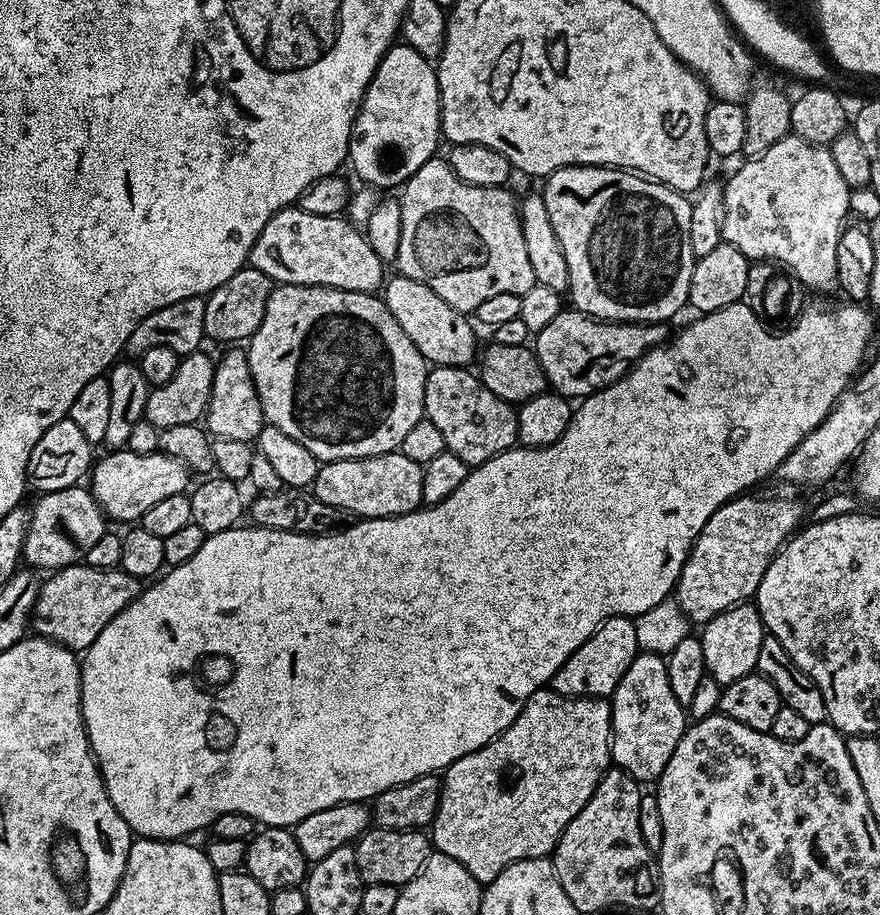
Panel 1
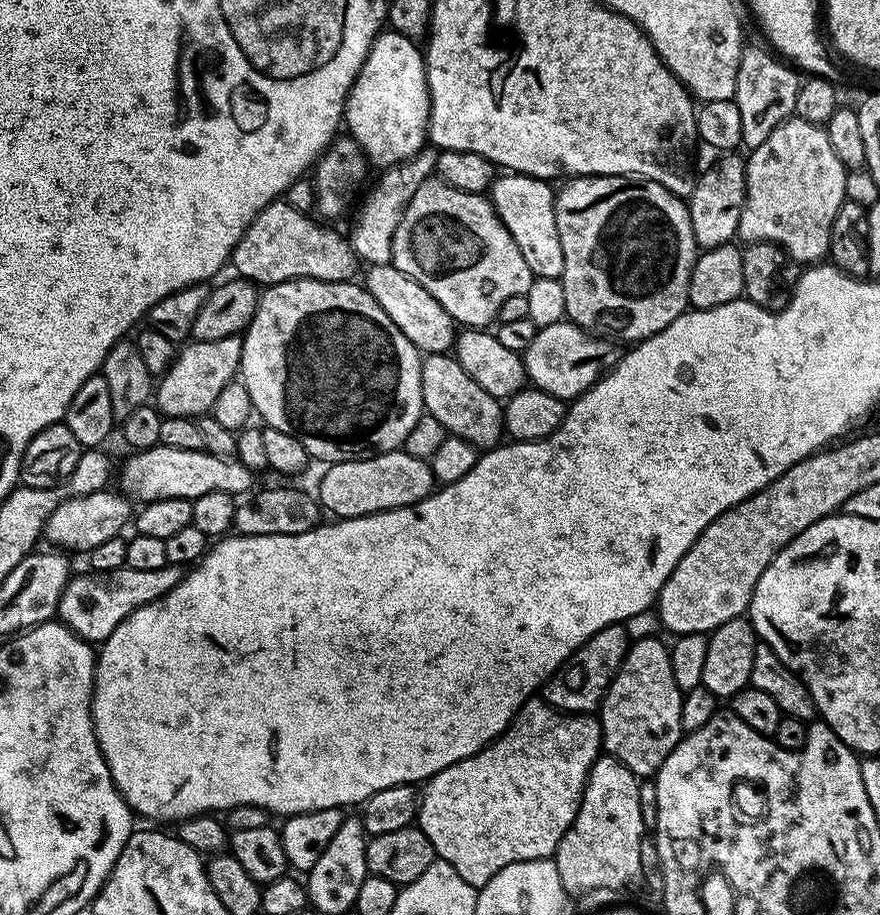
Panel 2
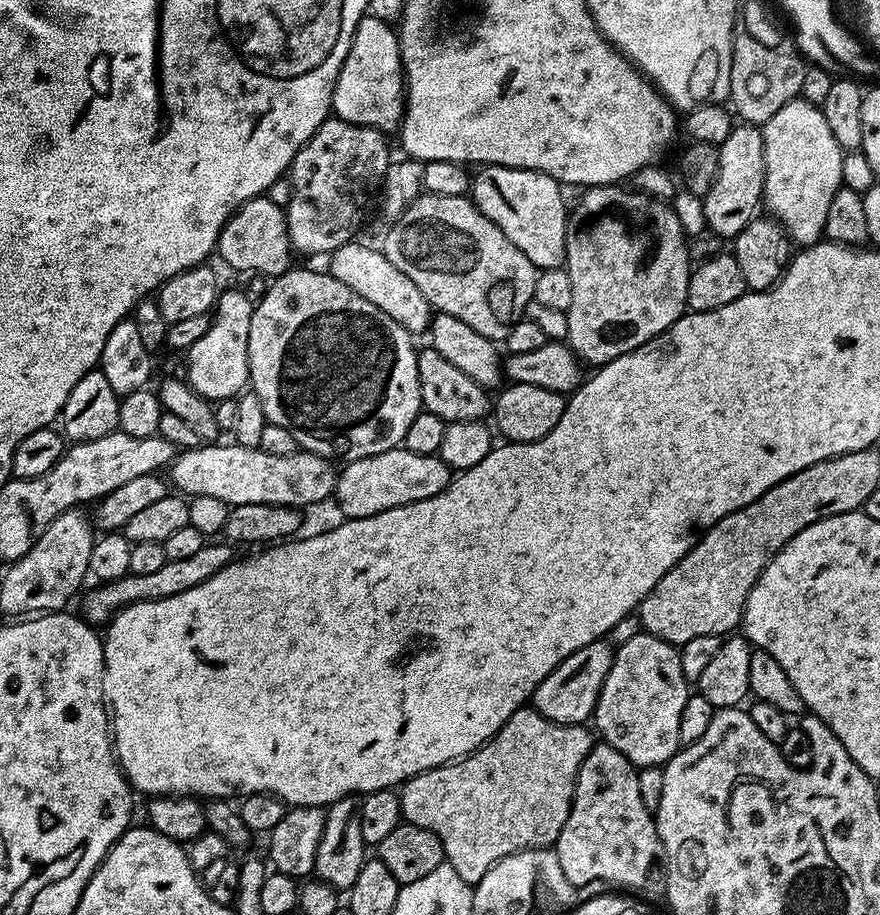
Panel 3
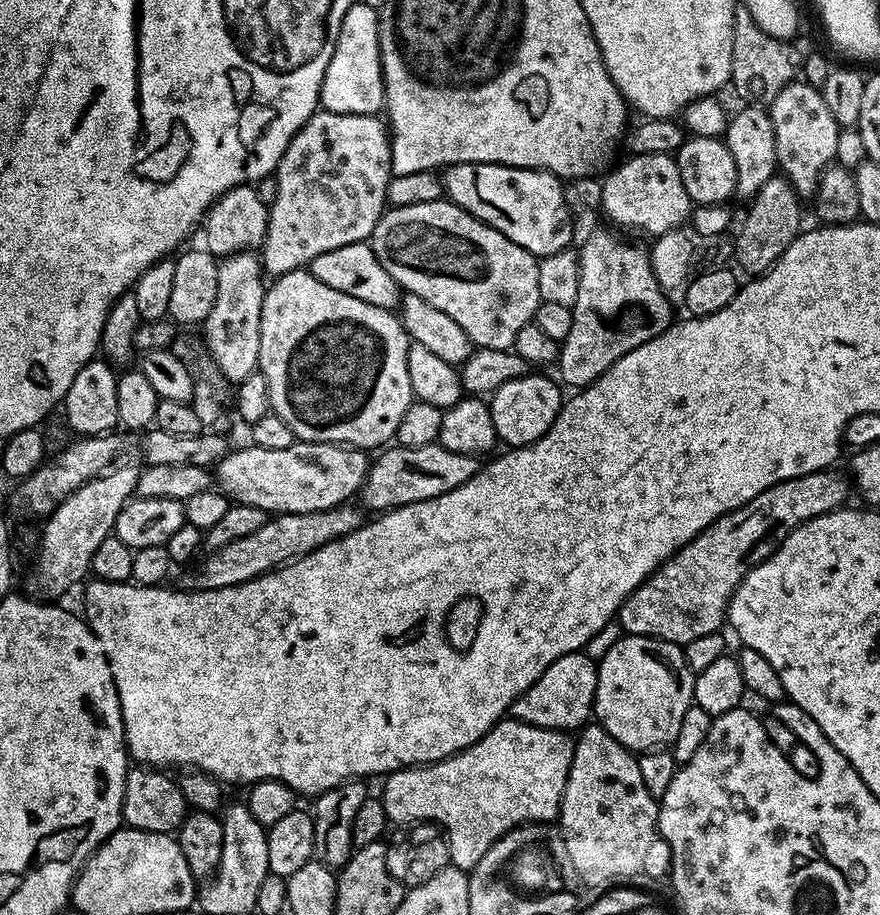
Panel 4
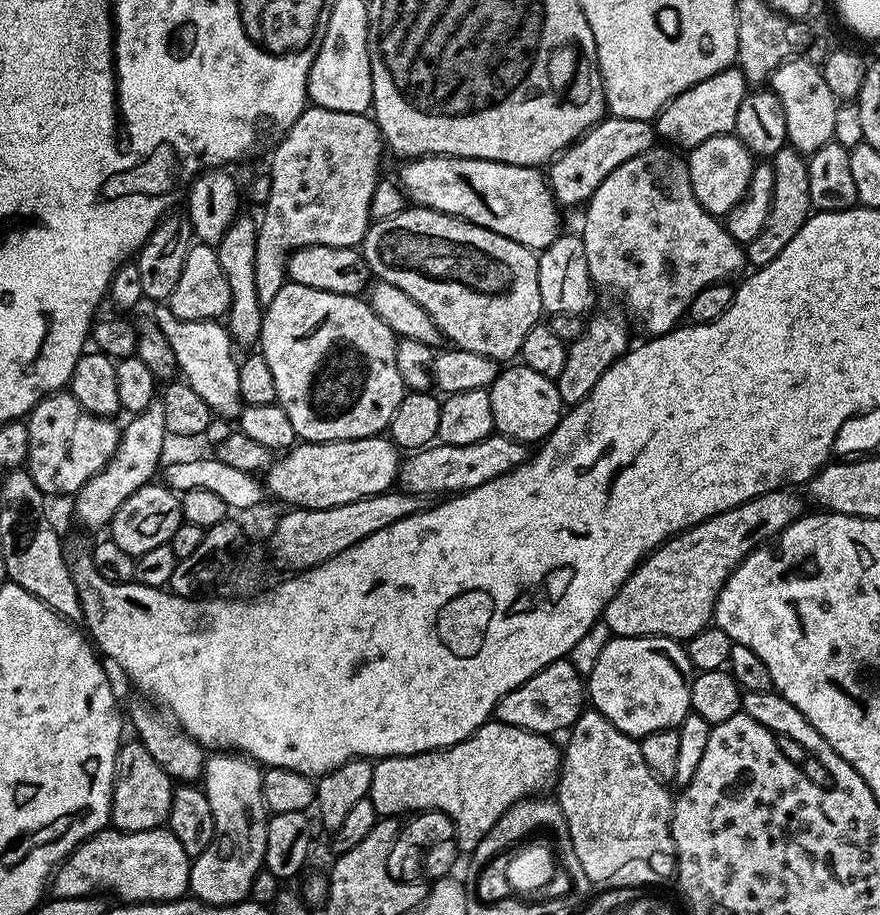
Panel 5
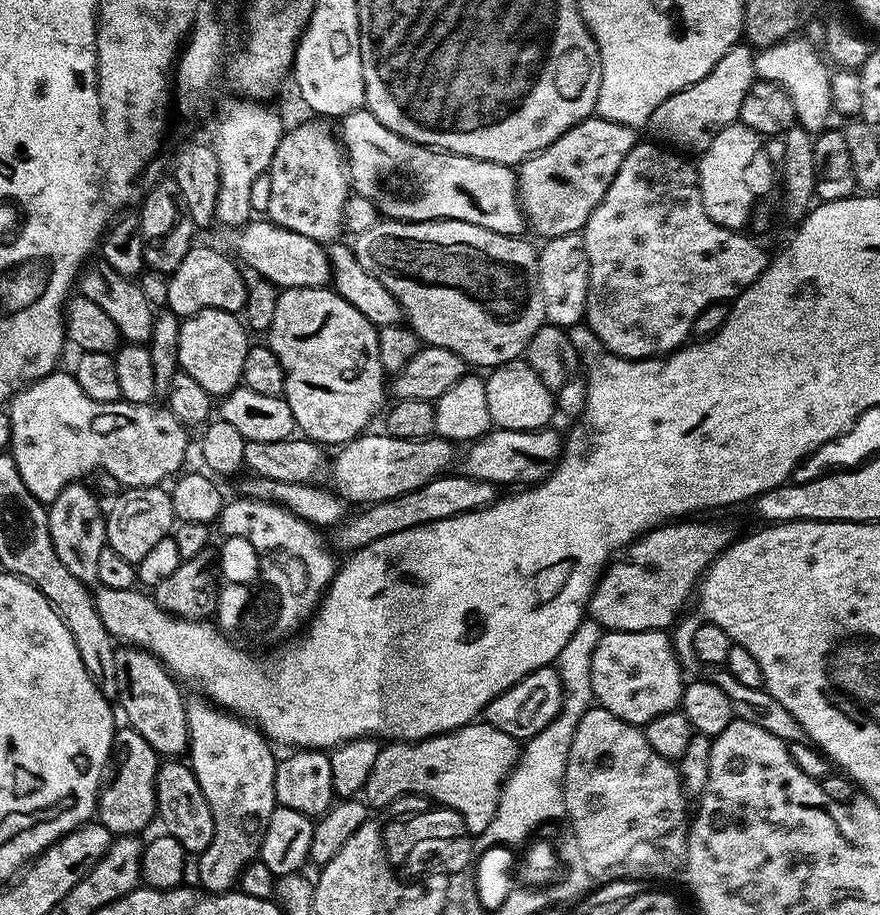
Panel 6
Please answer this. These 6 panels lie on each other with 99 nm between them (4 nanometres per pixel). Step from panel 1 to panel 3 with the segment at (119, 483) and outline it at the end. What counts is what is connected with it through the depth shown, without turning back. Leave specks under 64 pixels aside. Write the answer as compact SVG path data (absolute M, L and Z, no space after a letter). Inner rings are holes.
M208 442L199 448L189 448L181 451L170 465L170 484L177 493L191 498L210 494L214 498L222 498L229 506L233 504L290 504L305 506L304 504L320 504L331 497L336 490L337 469L333 461L326 456L319 456L313 452L298 450L289 456L275 456L266 454L261 448L247 448L235 442L220 444Z

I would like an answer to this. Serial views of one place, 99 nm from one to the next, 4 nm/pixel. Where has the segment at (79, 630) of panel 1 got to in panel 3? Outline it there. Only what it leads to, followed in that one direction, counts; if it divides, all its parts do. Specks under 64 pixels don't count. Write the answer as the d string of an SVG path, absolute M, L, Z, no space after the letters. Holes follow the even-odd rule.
M220 542L205 543L202 550L189 554L188 557L182 558L178 562L169 560L157 572L138 574L137 576L129 574L111 582L101 583L99 586L96 586L100 588L94 589L84 600L83 619L93 626L104 626L127 604L170 598L174 594L182 594L186 590L190 590L194 586L206 582L206 578L218 574L218 570L222 570L226 565L231 564L234 559L234 553L232 553L234 548L231 543L216 543Z

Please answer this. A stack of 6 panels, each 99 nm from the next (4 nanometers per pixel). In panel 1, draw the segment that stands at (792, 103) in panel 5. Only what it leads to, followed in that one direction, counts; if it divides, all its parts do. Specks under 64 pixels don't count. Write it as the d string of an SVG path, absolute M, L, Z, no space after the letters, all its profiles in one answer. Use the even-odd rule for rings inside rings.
M789 134L761 156L743 162L724 184L721 241L742 250L749 262L770 260L791 273L801 285L804 283L816 292L835 293L838 238L850 216L850 189L842 182L831 151Z

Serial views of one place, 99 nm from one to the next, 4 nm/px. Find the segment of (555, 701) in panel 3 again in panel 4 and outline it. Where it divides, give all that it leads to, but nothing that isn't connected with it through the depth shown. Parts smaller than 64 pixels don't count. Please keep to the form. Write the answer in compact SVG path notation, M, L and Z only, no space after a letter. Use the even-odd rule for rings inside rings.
M584 650L558 658L558 662L546 666L542 678L538 678L534 686L530 686L514 701L510 709L511 715L539 728L579 729L589 723L594 712L598 686L597 667L597 661Z

